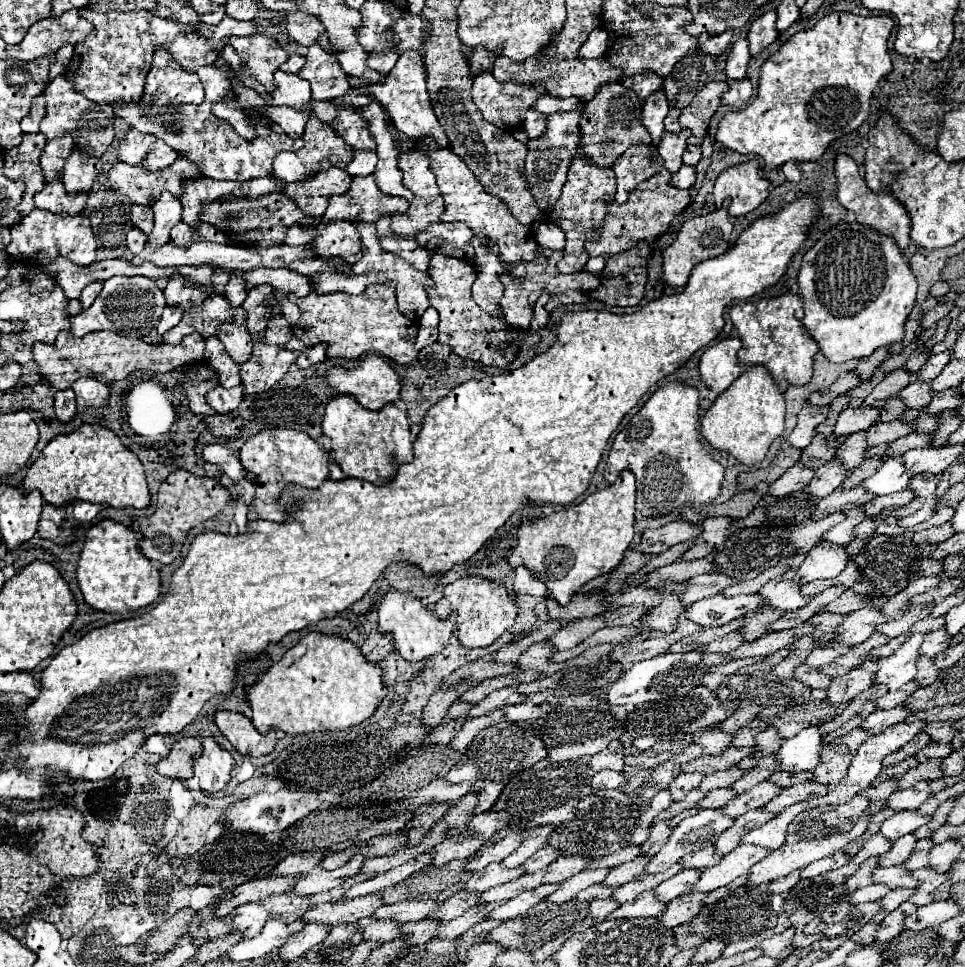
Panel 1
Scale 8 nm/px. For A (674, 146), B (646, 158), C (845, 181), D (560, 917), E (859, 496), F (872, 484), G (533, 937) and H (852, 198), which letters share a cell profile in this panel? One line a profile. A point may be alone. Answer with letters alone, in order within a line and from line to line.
A
B
C H
D G
E
F

